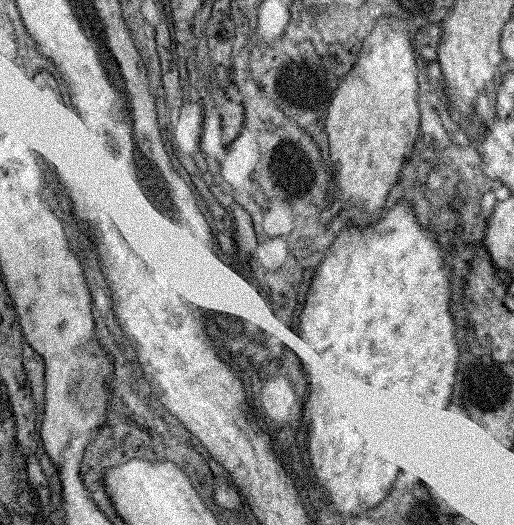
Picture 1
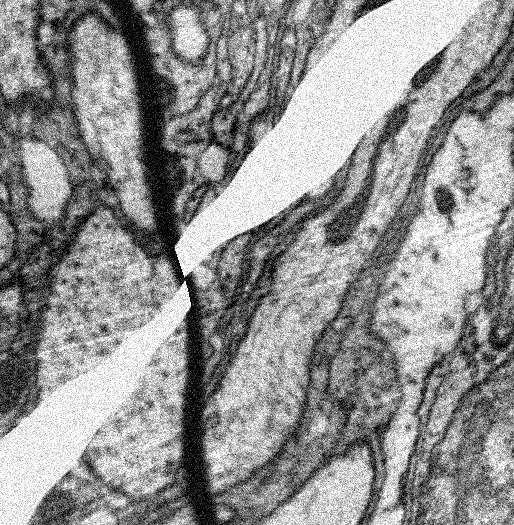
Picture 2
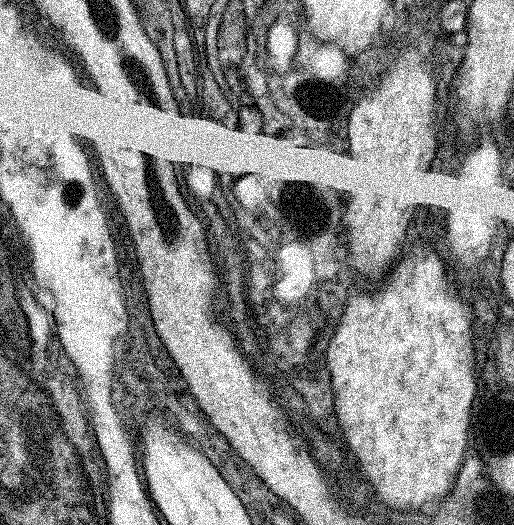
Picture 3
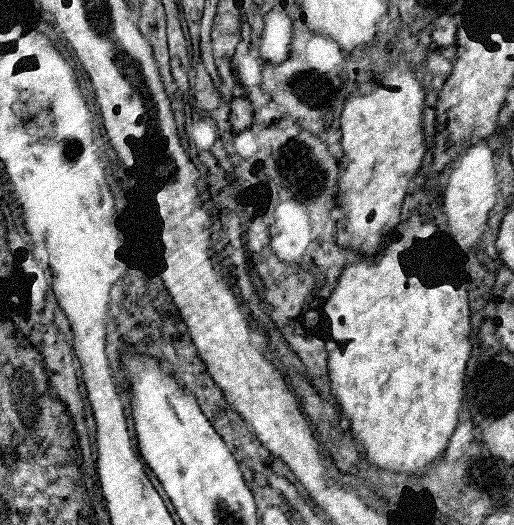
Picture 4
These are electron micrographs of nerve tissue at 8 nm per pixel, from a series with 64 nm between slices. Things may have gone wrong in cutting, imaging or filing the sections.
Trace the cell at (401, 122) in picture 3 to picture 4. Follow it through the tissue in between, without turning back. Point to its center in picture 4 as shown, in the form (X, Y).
(382, 132)

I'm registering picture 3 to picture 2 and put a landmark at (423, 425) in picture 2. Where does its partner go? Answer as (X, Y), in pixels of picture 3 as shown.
(90, 425)

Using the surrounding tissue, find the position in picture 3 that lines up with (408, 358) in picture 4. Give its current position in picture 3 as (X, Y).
(413, 398)

